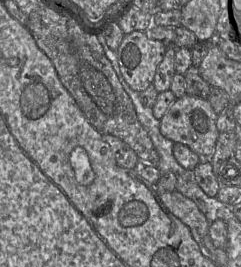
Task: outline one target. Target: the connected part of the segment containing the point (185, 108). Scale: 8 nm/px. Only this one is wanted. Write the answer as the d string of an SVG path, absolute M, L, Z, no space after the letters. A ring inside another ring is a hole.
M185 94L176 98L160 119L160 132L168 140L186 145L201 160L209 160L214 153L220 134L216 125L217 117L218 114L215 113L207 99Z

